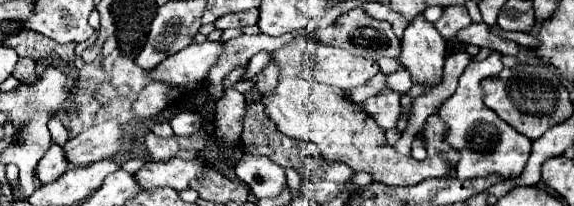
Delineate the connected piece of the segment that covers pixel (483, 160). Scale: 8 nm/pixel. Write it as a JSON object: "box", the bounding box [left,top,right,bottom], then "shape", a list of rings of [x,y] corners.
{"box":[439,51,531,179],"shape":[[[497,51],[491,53],[485,61],[471,61],[459,77],[455,95],[447,99],[439,109],[441,119],[449,125],[445,141],[451,147],[455,147],[461,155],[457,163],[457,179],[475,179],[487,175],[501,175],[505,179],[519,177],[531,155],[531,141],[483,105],[481,79],[489,75],[497,75],[497,71],[501,69],[503,69],[501,53]]]}

